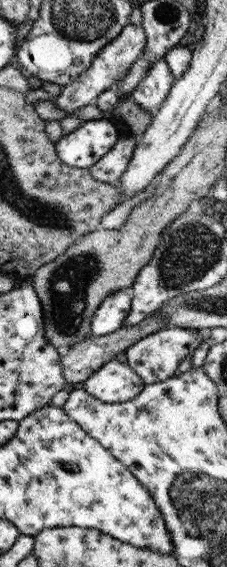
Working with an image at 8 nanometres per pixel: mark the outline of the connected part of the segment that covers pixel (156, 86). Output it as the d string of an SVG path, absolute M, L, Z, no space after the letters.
M163 58L152 61L143 74L144 77L131 91L130 99L152 117L168 95L174 77Z

